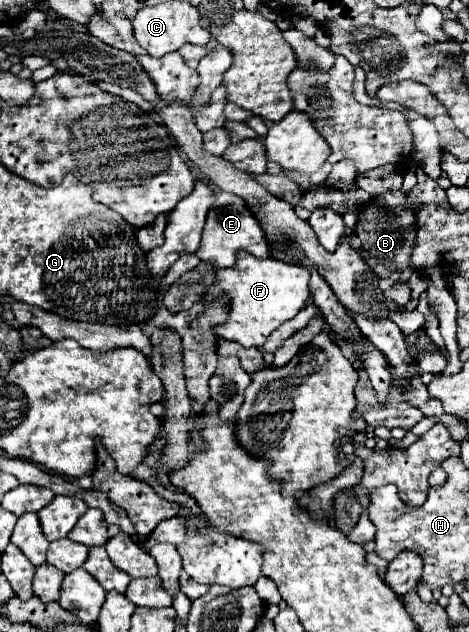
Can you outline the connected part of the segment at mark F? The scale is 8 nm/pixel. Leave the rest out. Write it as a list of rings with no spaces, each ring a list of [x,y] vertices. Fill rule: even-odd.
[[[245,250],[237,252],[237,262],[233,268],[215,270],[217,280],[203,290],[201,302],[211,304],[221,296],[227,296],[229,316],[223,324],[215,326],[215,334],[225,340],[239,342],[245,348],[263,346],[273,330],[283,322],[291,320],[309,298],[309,270],[303,266],[285,264],[273,258],[255,258]]]

